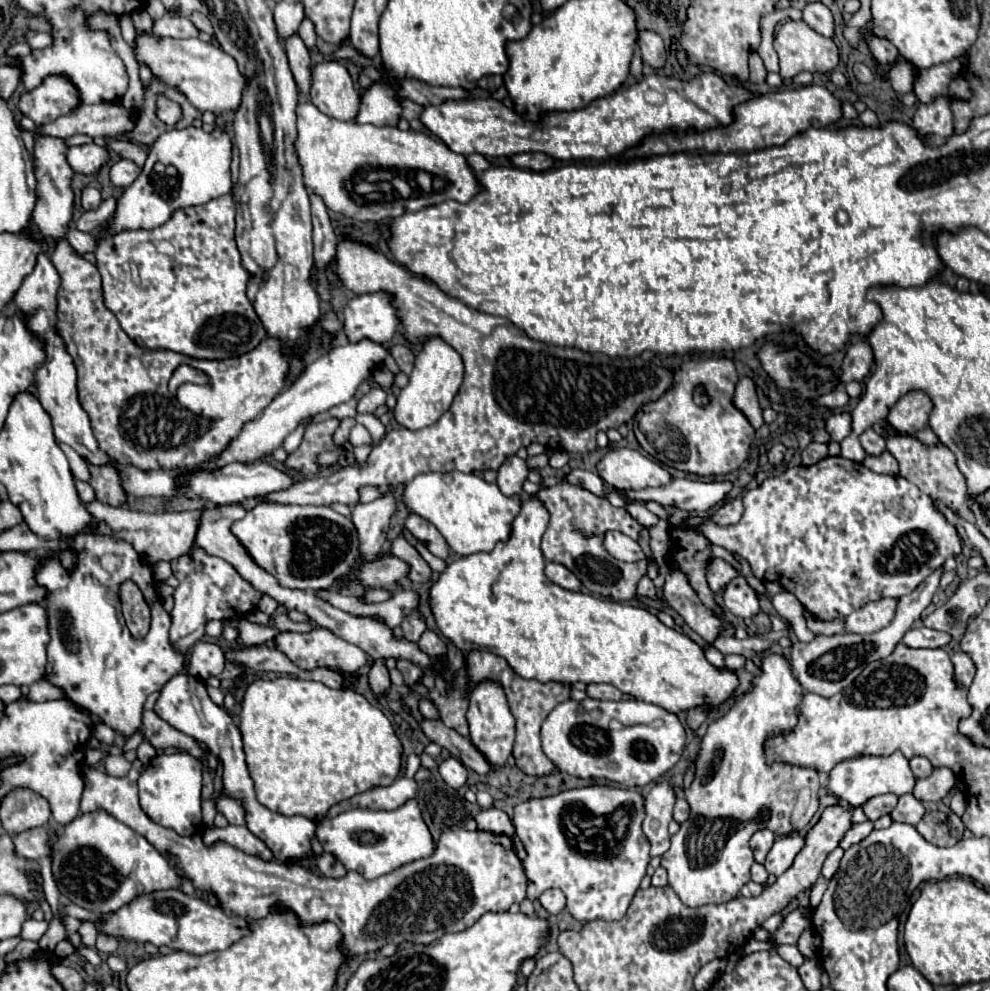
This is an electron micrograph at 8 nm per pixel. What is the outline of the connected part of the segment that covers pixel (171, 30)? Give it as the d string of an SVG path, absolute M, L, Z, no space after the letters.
M169 11L159 21L155 21L151 35L171 37L171 39L187 39L187 37L197 37L199 31L197 31L197 27L193 27L193 23L189 19L179 17L175 11Z

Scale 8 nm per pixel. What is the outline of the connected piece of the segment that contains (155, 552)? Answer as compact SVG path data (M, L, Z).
M101 501L87 503L89 513L93 513L95 521L99 523L99 531L105 535L117 535L129 543L133 543L135 551L147 559L149 563L159 561L173 561L183 553L189 553L193 547L193 535L197 531L197 511L183 511L183 513L137 513L127 509L117 509L111 505L103 505Z

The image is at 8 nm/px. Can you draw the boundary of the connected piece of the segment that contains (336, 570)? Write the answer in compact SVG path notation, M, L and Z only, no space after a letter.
M261 501L241 521L231 525L231 533L247 549L249 557L273 575L281 587L319 591L333 585L333 581L355 565L357 531L351 519L339 515L331 507L315 505L283 505Z

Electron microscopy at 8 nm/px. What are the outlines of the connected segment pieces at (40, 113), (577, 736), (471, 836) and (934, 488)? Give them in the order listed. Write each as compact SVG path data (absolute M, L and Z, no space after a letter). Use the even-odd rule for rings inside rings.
M51 75L45 83L41 83L41 87L37 87L37 91L21 95L19 109L39 125L67 115L79 103L81 99L73 83L61 75Z
M569 699L565 703L559 703L543 723L545 725L541 727L541 743L543 743L543 735L545 735L545 755L559 767L559 771L565 771L579 779L607 779L607 781L615 781L625 787L637 787L637 785L643 787L643 785L659 779L681 759L683 747L685 747L685 729L681 725L679 717L661 707L641 703L637 699L623 699L623 701L597 701L597 699L573 701L573 699ZM657 717L663 719L663 725L649 727L647 723L655 721ZM611 719L629 721L623 725L625 737L621 737L621 741L619 741L619 737L615 739L613 737L615 731L609 729Z
M133 761L133 767L125 777L113 777L85 765L81 771L85 781L81 811L109 811L117 821L149 839L157 851L167 853L179 863L195 887L213 891L219 897L221 907L239 917L265 917L273 905L281 901L307 925L321 921L337 923L343 933L343 949L349 957L373 953L387 943L431 943L445 933L469 929L487 911L501 913L507 911L511 903L521 903L525 899L525 871L513 843L505 835L481 829L469 831L465 827L445 829L433 855L427 859L407 863L375 881L367 881L355 871L349 871L341 879L329 879L295 863L263 861L261 857L247 855L227 843L205 847L201 835L179 837L175 831L153 823L139 807L137 779L141 771L141 761Z
M895 435L895 437L889 437L887 439L887 451L897 459L899 469L901 469L901 473L899 473L901 477L905 477L913 485L917 485L929 497L941 499L947 507L953 507L957 511L963 509L965 499L967 499L965 477L957 469L955 455L943 443L925 445L917 437L911 437L911 435Z

